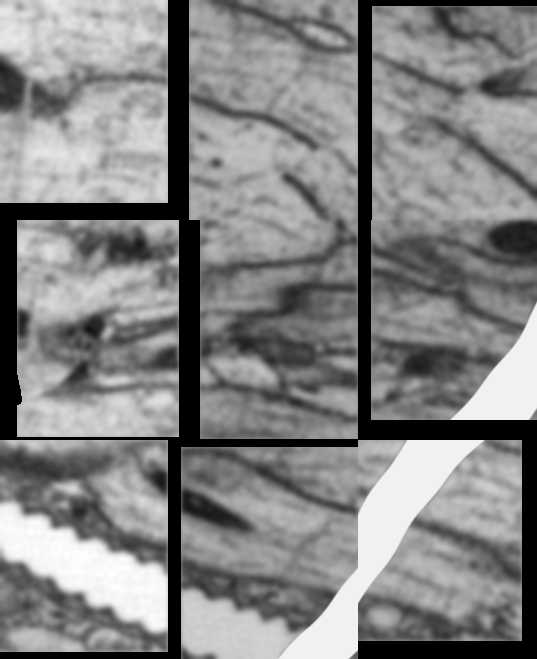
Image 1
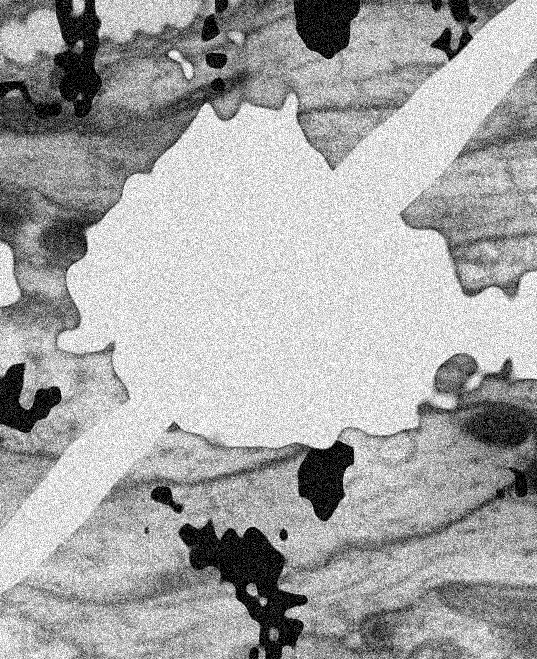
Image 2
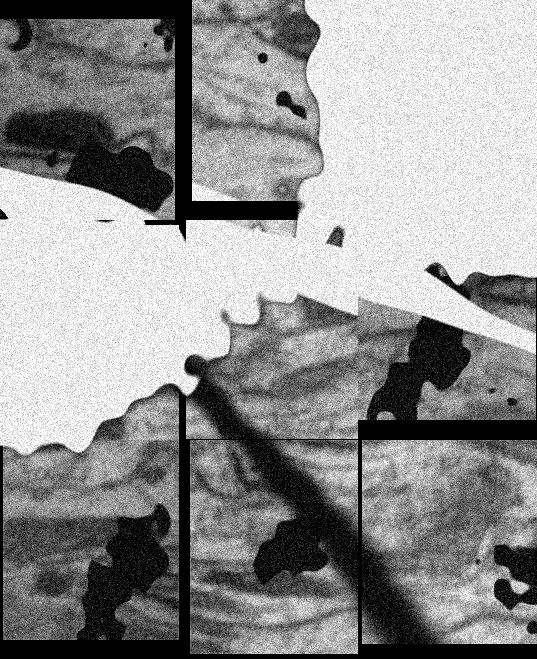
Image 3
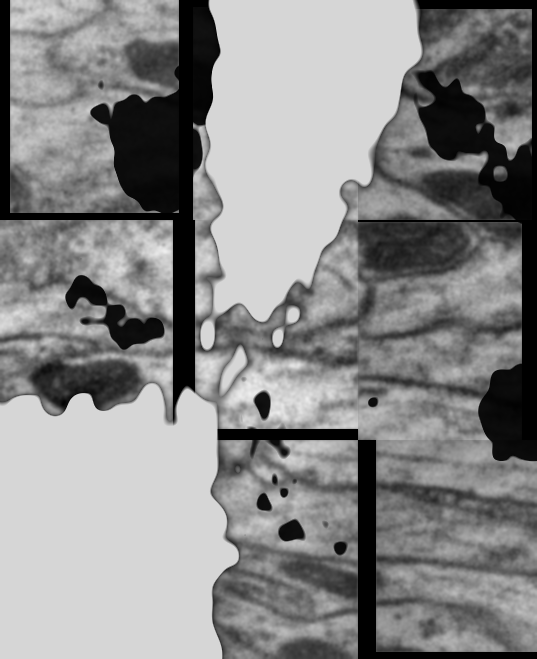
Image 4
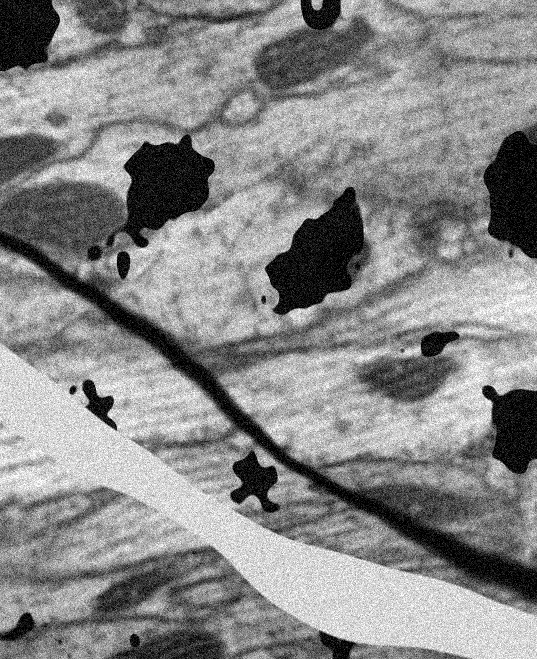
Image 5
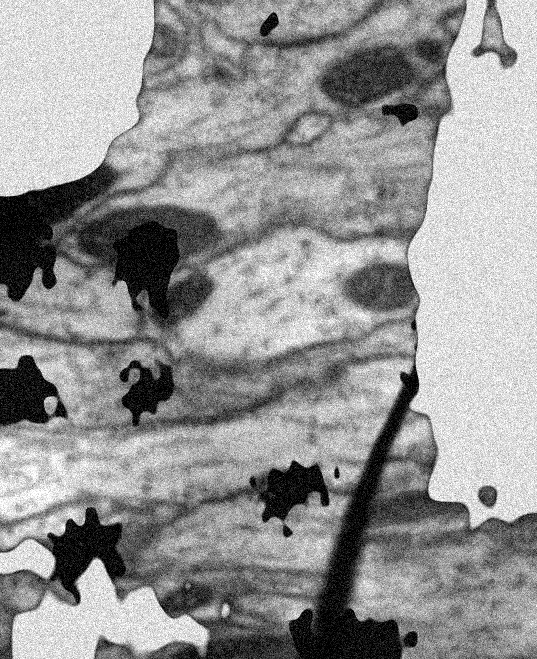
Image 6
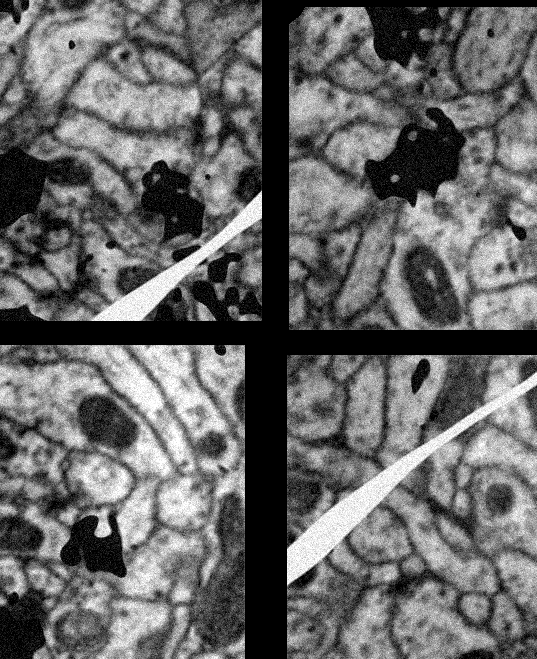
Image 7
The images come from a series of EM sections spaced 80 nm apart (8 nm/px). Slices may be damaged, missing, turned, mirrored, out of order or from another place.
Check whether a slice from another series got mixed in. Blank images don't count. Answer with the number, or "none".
7

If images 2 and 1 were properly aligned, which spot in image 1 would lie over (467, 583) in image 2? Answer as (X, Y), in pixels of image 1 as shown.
(514, 94)

